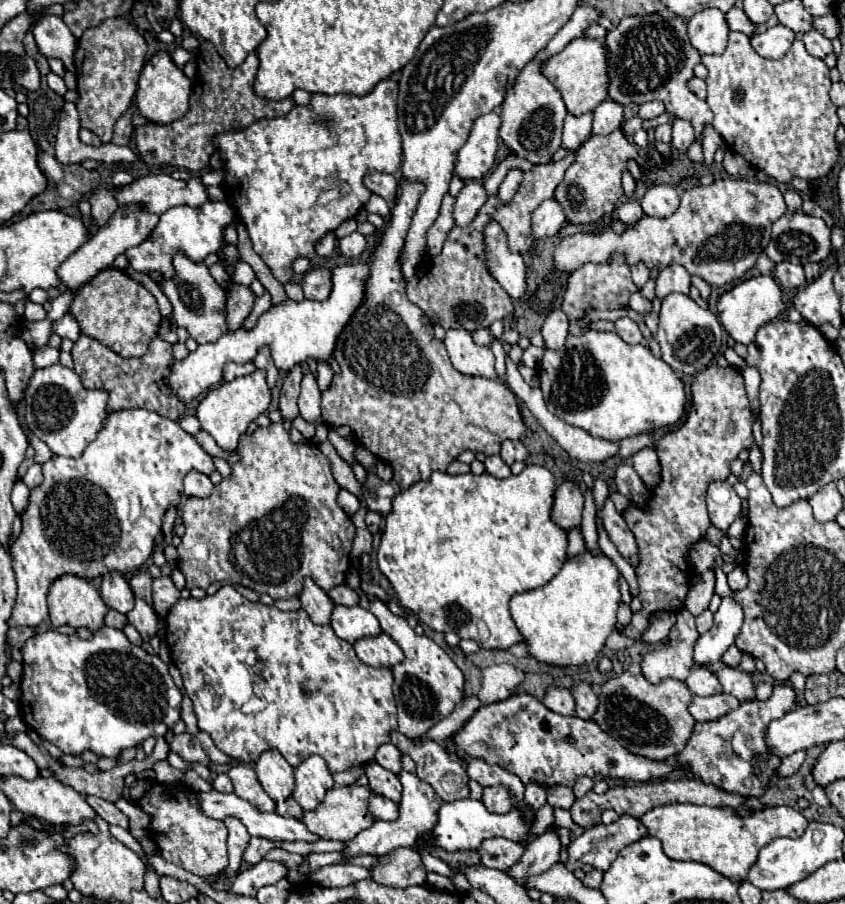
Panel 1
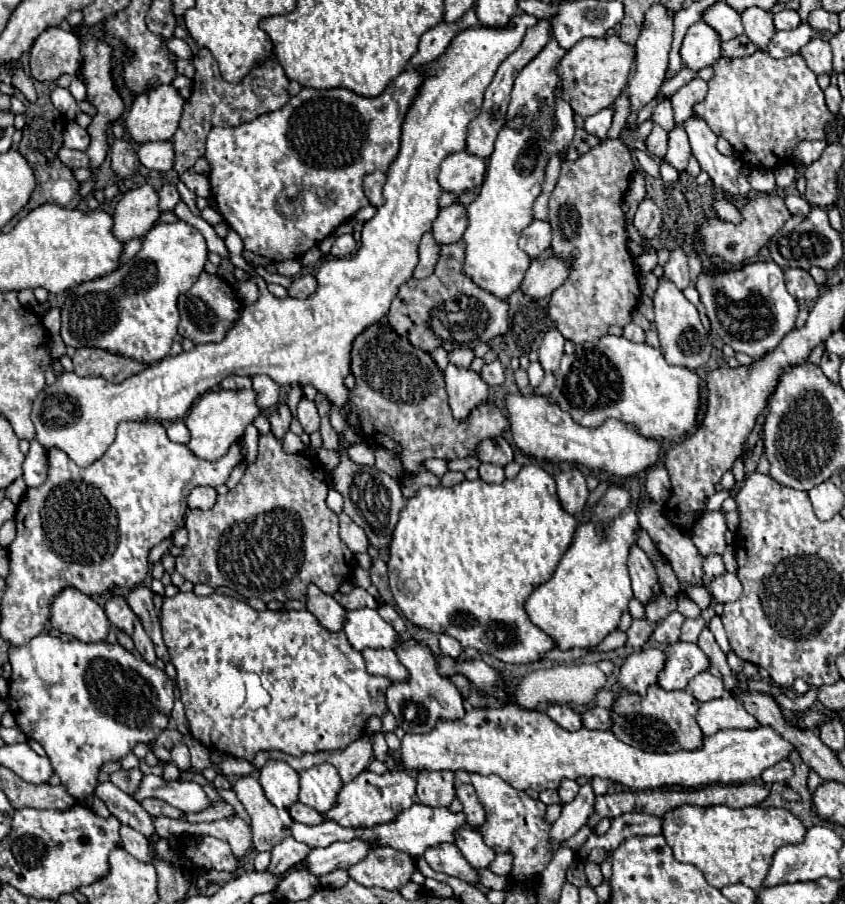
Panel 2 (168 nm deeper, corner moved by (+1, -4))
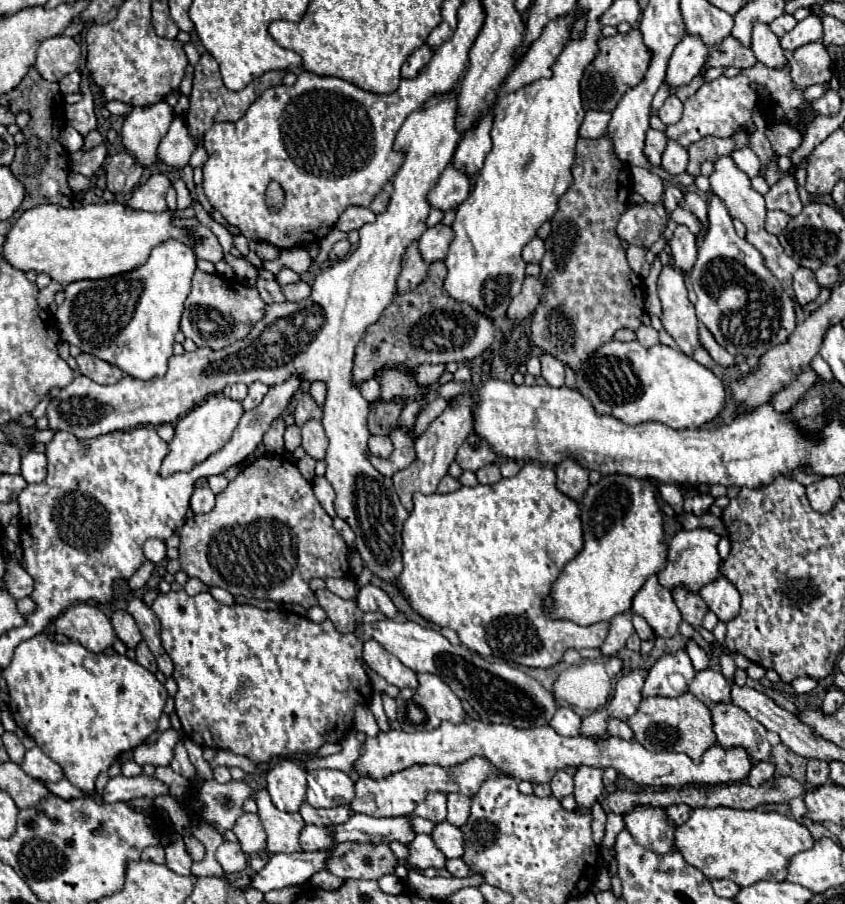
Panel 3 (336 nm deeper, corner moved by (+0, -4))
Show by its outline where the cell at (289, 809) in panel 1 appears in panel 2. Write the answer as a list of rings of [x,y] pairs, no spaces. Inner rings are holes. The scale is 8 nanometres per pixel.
[[[300,802],[292,804],[292,806],[288,808],[288,812],[290,812],[290,816],[292,816],[296,822],[302,822],[302,824],[320,824],[320,822],[324,822],[324,818],[322,818],[320,812],[312,810],[312,808],[308,808],[308,806],[300,804]]]

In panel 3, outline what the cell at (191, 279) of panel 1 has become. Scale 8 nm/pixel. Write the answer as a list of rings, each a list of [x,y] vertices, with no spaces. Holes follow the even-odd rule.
[[[197,270],[193,274],[191,294],[185,300],[185,310],[181,318],[181,332],[185,338],[191,338],[199,348],[221,350],[237,340],[243,340],[255,322],[265,316],[265,302],[259,296],[257,288],[249,288],[237,280],[233,280],[233,288],[227,278],[219,278],[217,274],[205,274]]]

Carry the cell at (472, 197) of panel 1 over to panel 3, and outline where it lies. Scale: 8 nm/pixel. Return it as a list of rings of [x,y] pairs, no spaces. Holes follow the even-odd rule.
[[[435,224],[431,228],[427,228],[423,232],[423,236],[419,238],[419,254],[427,264],[433,264],[437,260],[443,260],[447,256],[447,246],[451,244],[453,238],[453,230],[443,226],[443,224]]]

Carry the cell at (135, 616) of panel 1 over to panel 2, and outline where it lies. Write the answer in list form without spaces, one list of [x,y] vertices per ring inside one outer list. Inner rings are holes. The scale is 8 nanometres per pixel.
[[[134,622],[134,632],[132,632],[132,640],[134,640],[134,646],[136,650],[142,654],[142,658],[148,662],[148,664],[154,664],[156,660],[156,654],[154,654],[154,644],[150,640],[150,636],[146,634],[142,622]]]

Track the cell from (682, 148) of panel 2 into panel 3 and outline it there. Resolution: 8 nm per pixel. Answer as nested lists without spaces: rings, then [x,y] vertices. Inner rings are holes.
[[[669,140],[667,148],[663,152],[663,160],[661,160],[661,168],[669,174],[683,174],[687,168],[687,150],[683,146],[679,146],[679,142]]]

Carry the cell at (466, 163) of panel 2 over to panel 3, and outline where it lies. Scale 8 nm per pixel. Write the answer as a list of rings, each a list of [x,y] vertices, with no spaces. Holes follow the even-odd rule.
[[[451,164],[443,170],[439,182],[435,184],[435,188],[427,194],[427,202],[433,208],[439,208],[443,212],[453,210],[459,206],[459,202],[467,200],[469,194],[469,178],[467,174],[455,170]]]

